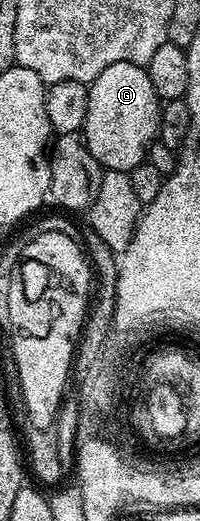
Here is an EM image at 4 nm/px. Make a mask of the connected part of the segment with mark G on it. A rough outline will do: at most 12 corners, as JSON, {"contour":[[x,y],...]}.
{"contour":[[114,62],[88,85],[82,135],[129,173],[157,139],[147,71]]}

